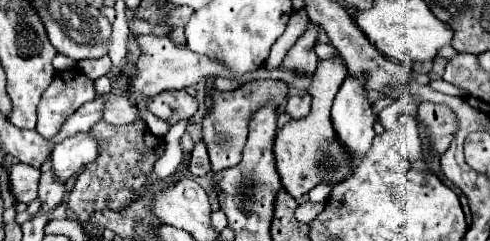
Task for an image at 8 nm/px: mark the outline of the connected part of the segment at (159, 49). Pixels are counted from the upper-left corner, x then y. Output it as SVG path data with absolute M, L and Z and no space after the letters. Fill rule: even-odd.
M140 35L140 39L142 39L142 63L138 63L138 75L130 81L130 99L134 103L138 103L138 107L142 107L142 117L144 117L150 133L156 137L164 137L168 133L170 125L162 123L162 119L158 119L156 115L150 115L146 101L140 99L140 95L158 95L168 89L186 89L208 77L228 77L230 79L232 73L222 61L206 57L206 55L198 55L198 53L190 51L186 45L176 45L168 37Z

